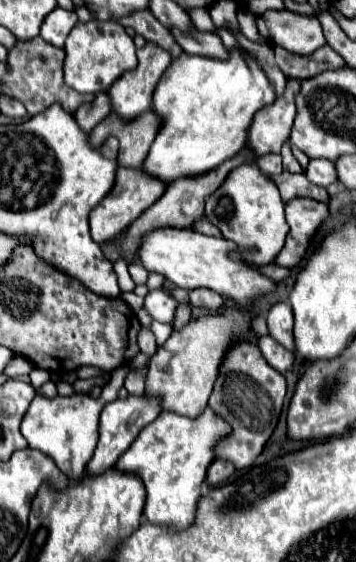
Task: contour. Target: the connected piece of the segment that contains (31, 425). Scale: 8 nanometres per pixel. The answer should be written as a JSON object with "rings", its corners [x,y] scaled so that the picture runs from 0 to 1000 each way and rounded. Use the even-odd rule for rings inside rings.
{"rings":[[[360,649],[331,657],[331,671],[326,664],[315,664],[315,678],[287,692],[287,703],[275,710],[258,710],[253,703],[197,703],[197,706],[152,706],[152,710],[129,710],[101,703],[73,742],[62,746],[62,774],[73,778],[79,792],[90,799],[107,799],[118,806],[129,806],[135,813],[152,817],[152,824],[163,827],[163,835],[197,852],[197,856],[219,856],[219,849],[230,849],[258,806],[264,806],[264,792],[275,788],[275,742],[281,731],[298,717],[320,714],[331,706],[331,692],[348,681]]]}

